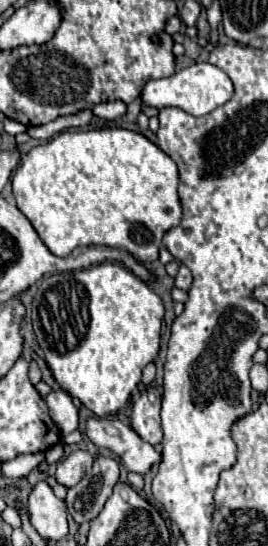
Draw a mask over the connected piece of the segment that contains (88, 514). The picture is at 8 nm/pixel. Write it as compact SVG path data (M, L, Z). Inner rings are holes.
M97 456L95 458L95 464L93 464L93 470L89 476L85 476L77 486L69 488L67 490L67 496L65 496L65 504L67 504L67 510L69 514L73 516L73 520L81 526L83 522L91 522L93 518L97 518L97 514L103 510L113 486L117 484L119 480L119 464L111 458L103 458L103 456Z

